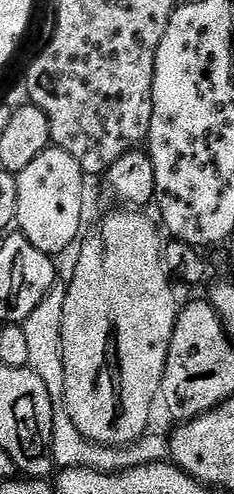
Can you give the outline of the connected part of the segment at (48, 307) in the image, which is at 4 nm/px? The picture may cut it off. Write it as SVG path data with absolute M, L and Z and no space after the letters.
M56 286L49 295L41 298L41 306L29 314L29 318L22 323L25 338L29 345L29 366L45 382L45 390L49 390L49 398L53 402L53 442L51 453L55 459L56 469L88 468L97 472L127 472L130 468L145 466L146 464L161 464L169 456L169 440L166 435L154 436L148 434L137 438L137 442L122 448L106 448L103 444L94 444L87 440L73 426L73 418L69 418L69 410L65 410L65 362L63 361L63 347L61 346L61 318L65 318L66 287Z

